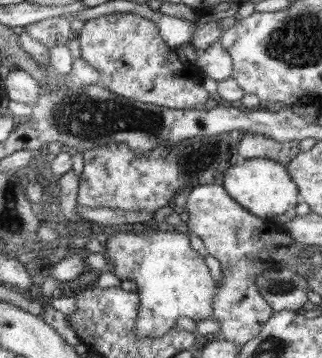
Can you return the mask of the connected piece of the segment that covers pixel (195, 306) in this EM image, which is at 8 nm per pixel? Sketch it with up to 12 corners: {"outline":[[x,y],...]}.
{"outline":[[115,232],[103,254],[142,299],[137,339],[211,318],[218,291],[185,233]]}

